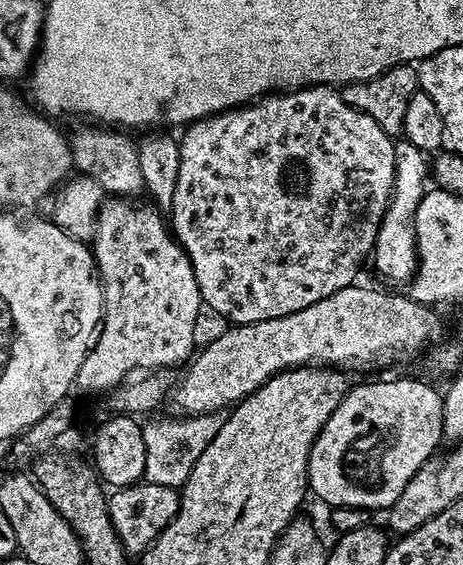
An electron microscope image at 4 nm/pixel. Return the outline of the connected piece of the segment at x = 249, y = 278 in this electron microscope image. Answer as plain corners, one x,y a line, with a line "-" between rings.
303,86
301,90
287,90
285,92
275,92
265,95
247,105
235,106
232,110
223,110
221,114
214,114
211,118
202,118
199,122
189,123
181,131
178,147
180,148
180,176
176,179
176,196
174,203
168,211
168,222
172,227
172,233
178,239
178,243
186,250
187,256
190,257
192,268
196,272
196,284
200,288
200,296
203,303
207,307
210,306
222,318
227,318
227,323
247,326
253,322
263,322
264,320
276,320
280,316
288,316
292,312
300,312
300,308
308,308
312,304
316,304
320,300
324,300
328,296
332,296
336,292
340,292
340,288
348,288
355,285
358,269
362,266
362,261
371,257
374,249
374,241
378,239
378,226
382,223
382,218
386,214
387,208
390,206
390,197
394,191
394,173
396,172
396,160
398,157
394,155
395,139
388,132
384,132
384,128
380,128
380,124
376,124
376,120
372,120
372,116
364,116
364,112
356,112
356,108
352,108
348,104
344,104
341,93
332,86

